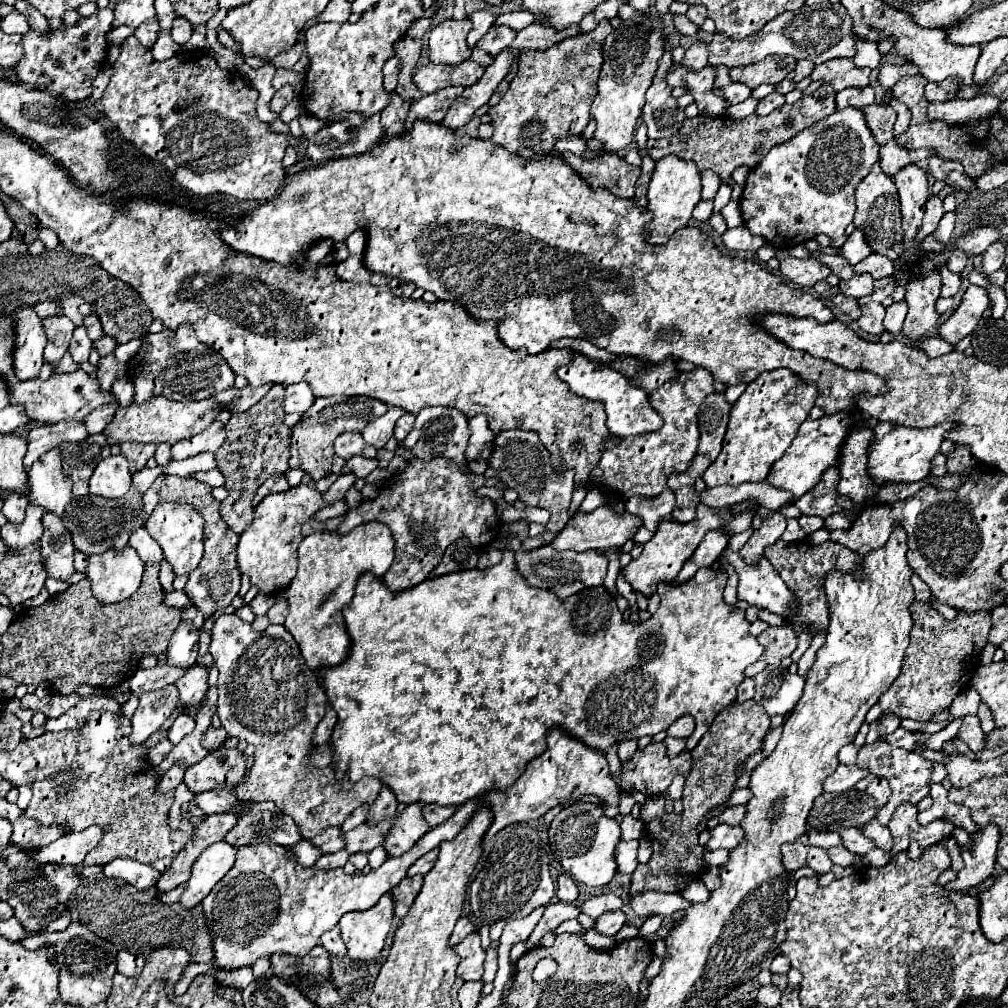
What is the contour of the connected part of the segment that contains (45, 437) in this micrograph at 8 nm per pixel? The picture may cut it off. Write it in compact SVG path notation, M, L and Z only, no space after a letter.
M57 423L57 425L43 425L43 427L35 427L29 431L27 435L27 455L25 455L25 469L29 469L45 451L69 441L83 441L87 437L85 425L83 423Z

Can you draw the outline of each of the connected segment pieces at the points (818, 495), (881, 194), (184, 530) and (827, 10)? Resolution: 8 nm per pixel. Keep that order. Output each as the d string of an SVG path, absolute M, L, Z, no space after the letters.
M829 467L821 481L807 491L801 499L797 499L797 507L805 515L819 515L819 517L831 517L833 513L853 511L853 503L841 503L841 495L837 497L837 483L839 483L839 469Z
M877 163L871 167L869 175L859 183L859 187L855 191L855 199L857 199L857 213L855 213L853 225L867 235L865 239L871 245L871 251L879 253L883 257L889 257L891 261L899 259L905 253L903 237L901 237L903 227L901 227L899 195L897 195L897 187L891 181L891 177L887 177Z
M159 503L145 529L161 545L163 555L171 563L175 575L189 575L199 565L203 557L203 519L197 509L181 503Z
M819 3L819 5L805 5L801 11L787 11L779 15L777 19L769 21L757 35L751 35L749 39L735 41L727 35L715 33L713 43L709 49L709 65L725 65L725 67L739 67L739 65L753 65L767 55L791 55L797 61L799 59L811 59L813 63L825 63L835 57L855 57L855 33L853 33L853 19L847 15L845 7L841 3Z

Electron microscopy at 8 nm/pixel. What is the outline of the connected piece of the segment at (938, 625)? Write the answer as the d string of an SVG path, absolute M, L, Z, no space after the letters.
M915 601L911 605L911 615L915 625L911 631L911 643L905 651L903 671L879 699L879 705L883 715L893 713L899 719L929 723L933 715L949 709L953 699L969 685L971 673L979 667L979 655L989 643L991 613L959 611L953 621L947 621L931 605Z

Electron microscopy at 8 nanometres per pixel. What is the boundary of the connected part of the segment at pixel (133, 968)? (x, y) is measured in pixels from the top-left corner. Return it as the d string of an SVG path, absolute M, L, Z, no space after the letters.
M119 951L117 955L117 971L121 975L133 977L137 973L141 973L145 963L145 957L141 953L129 953L129 951Z

